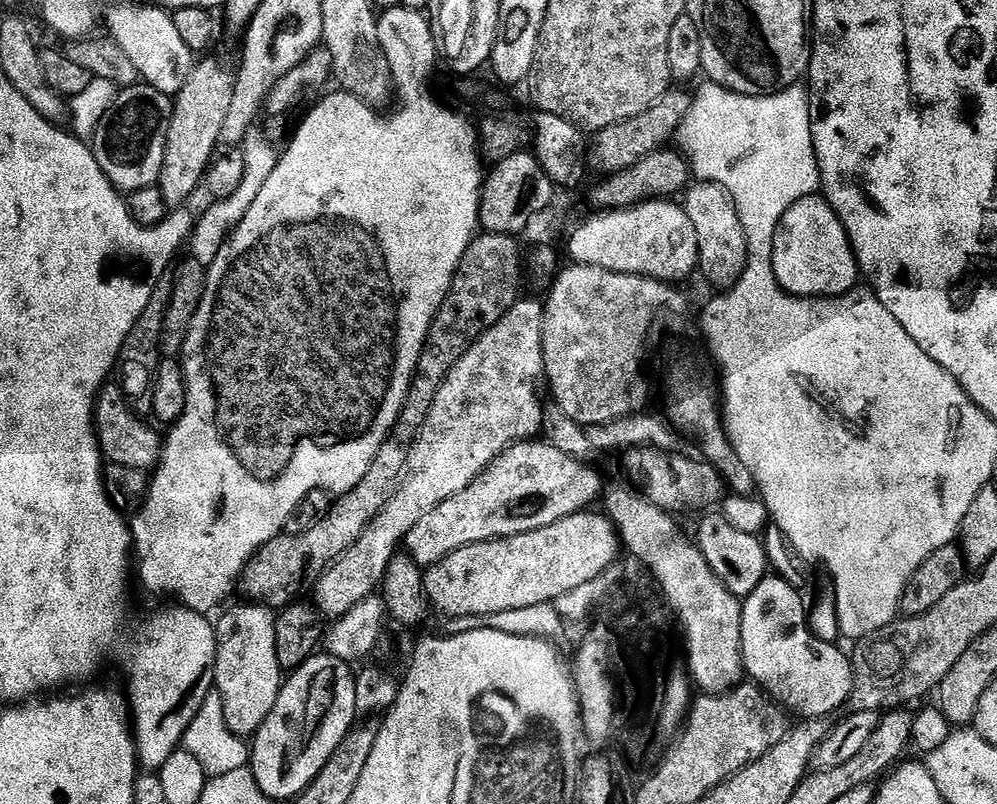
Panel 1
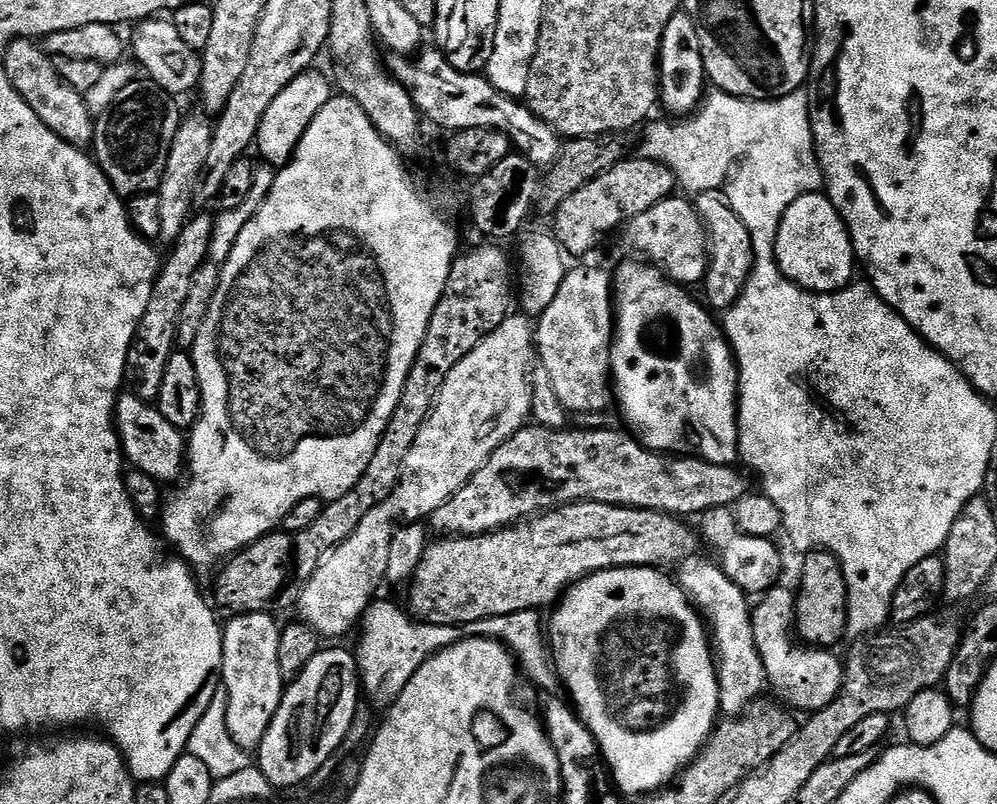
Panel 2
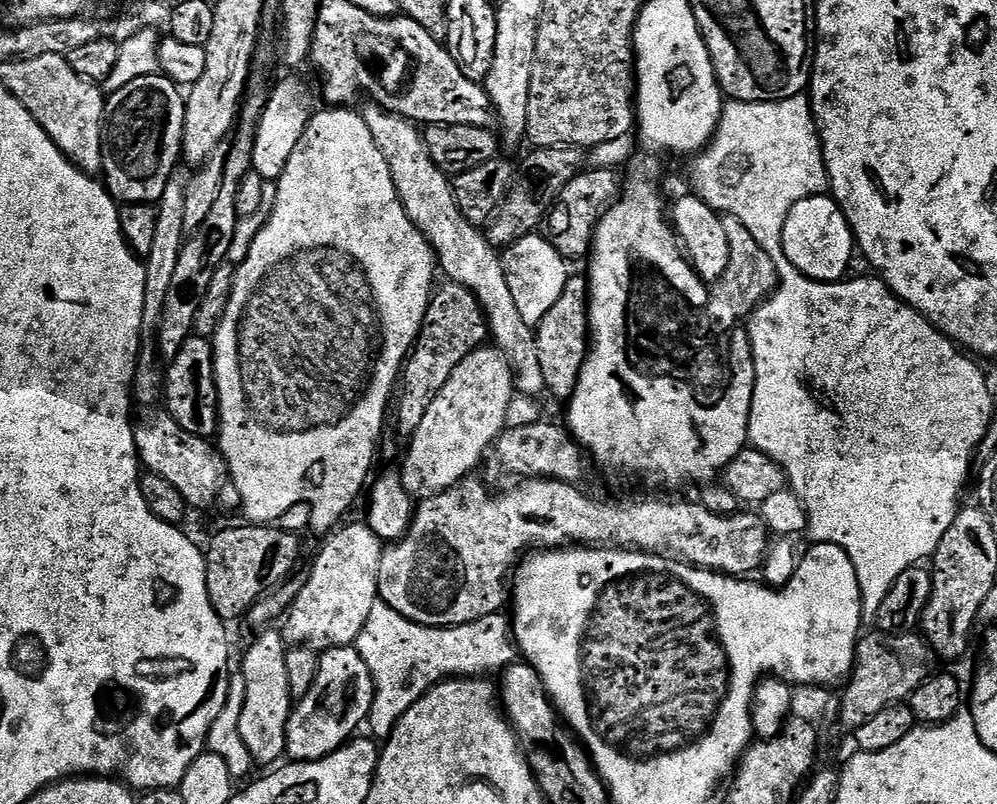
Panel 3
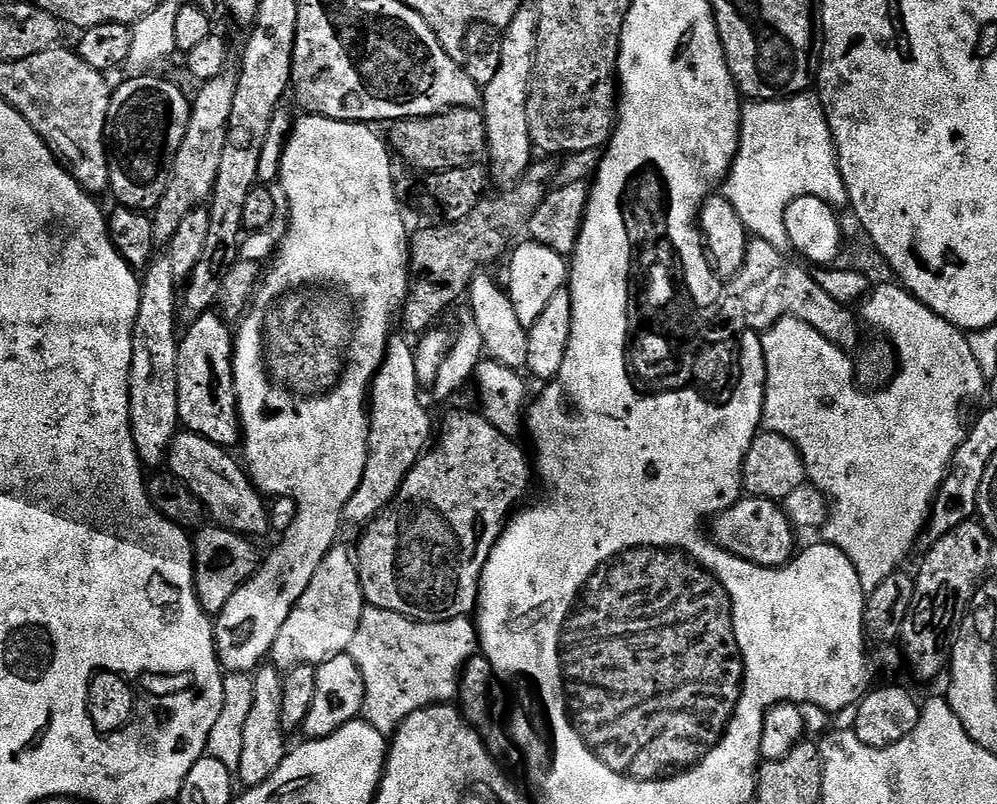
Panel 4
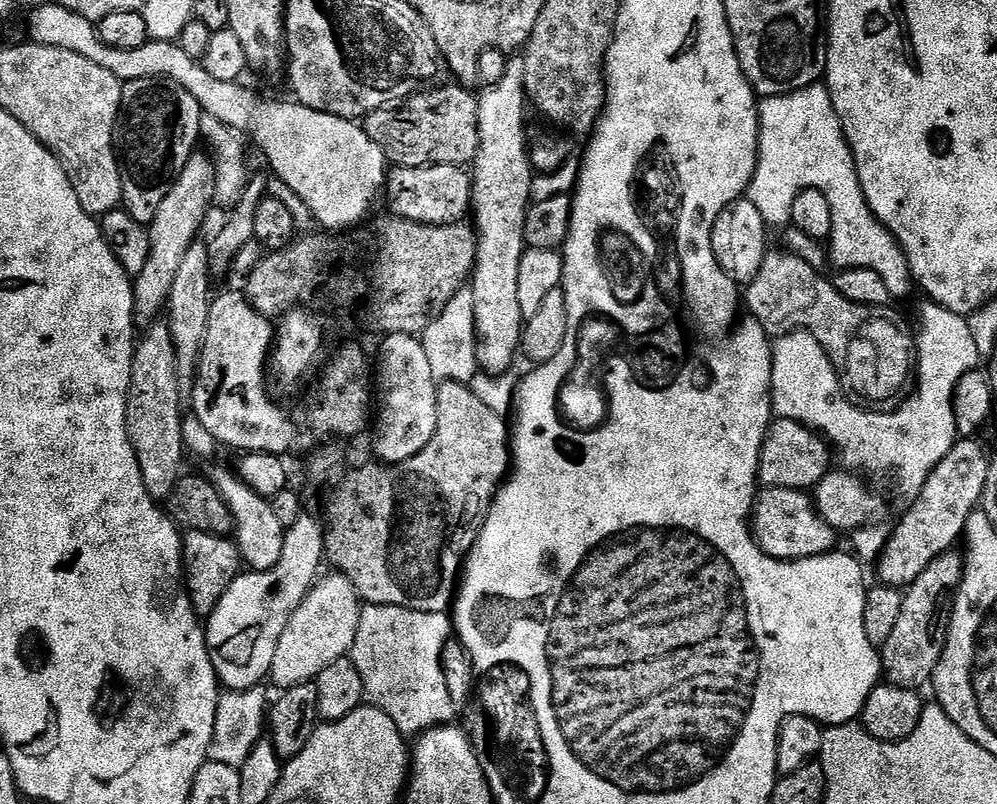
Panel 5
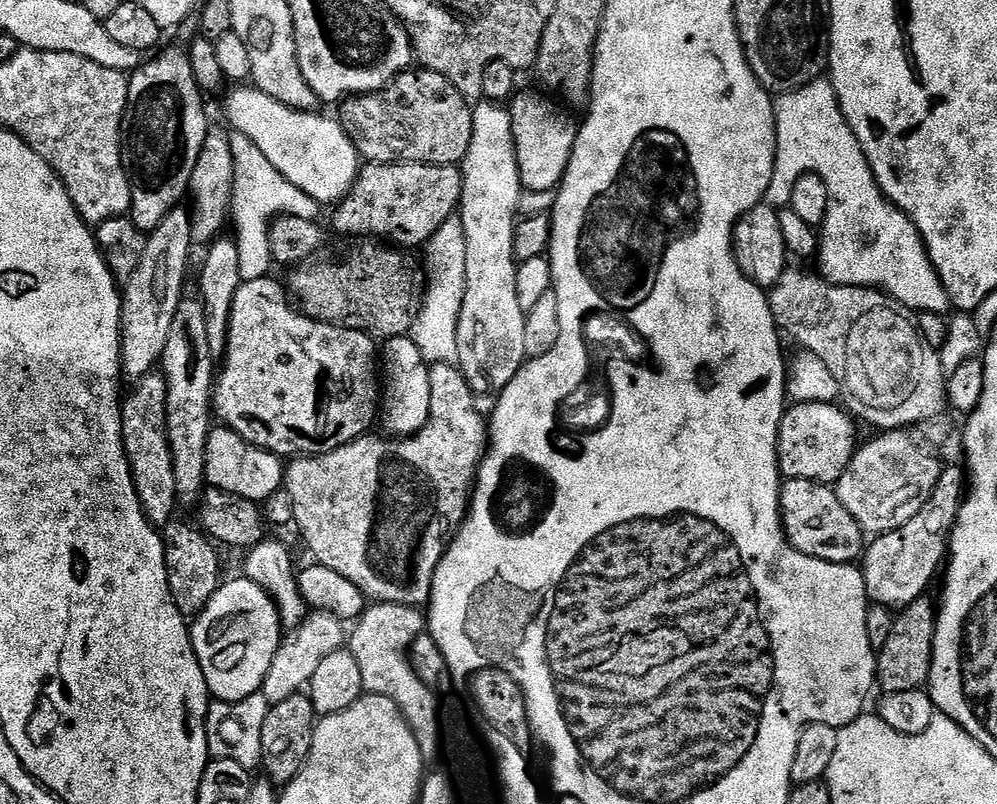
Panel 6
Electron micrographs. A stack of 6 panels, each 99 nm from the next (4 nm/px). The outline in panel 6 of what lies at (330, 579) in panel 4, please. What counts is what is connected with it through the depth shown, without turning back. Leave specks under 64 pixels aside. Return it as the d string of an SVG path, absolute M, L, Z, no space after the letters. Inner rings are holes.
M309 611L307 618L281 639L278 650L274 654L274 662L270 662L270 670L266 670L262 691L268 705L301 695L314 678L314 670L318 670L318 662L323 662L328 655L341 651L345 644L345 621L335 616L333 612Z

